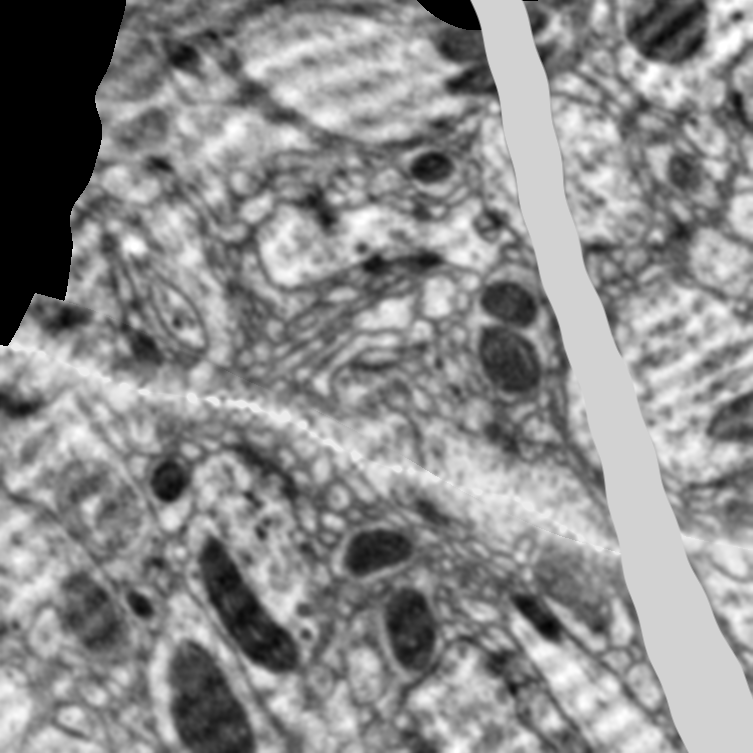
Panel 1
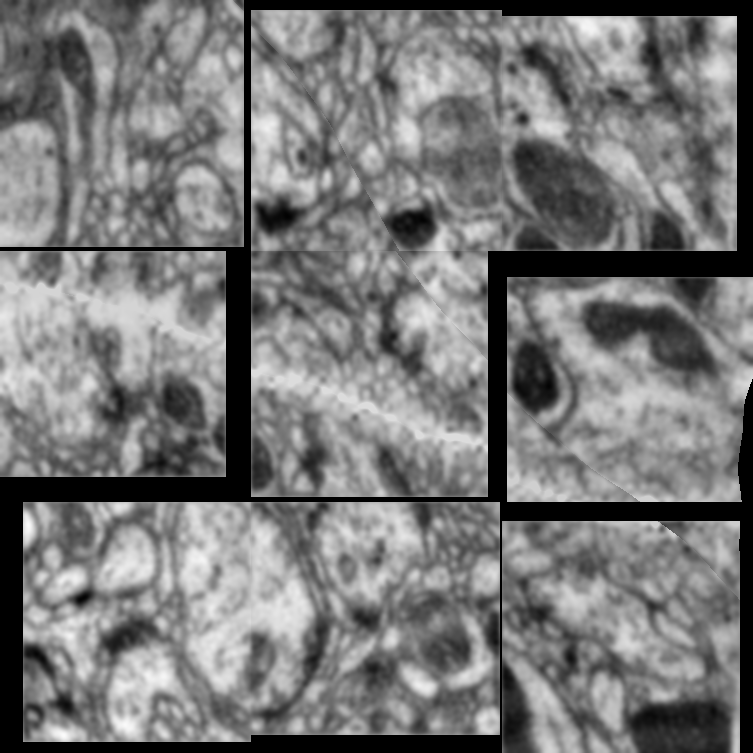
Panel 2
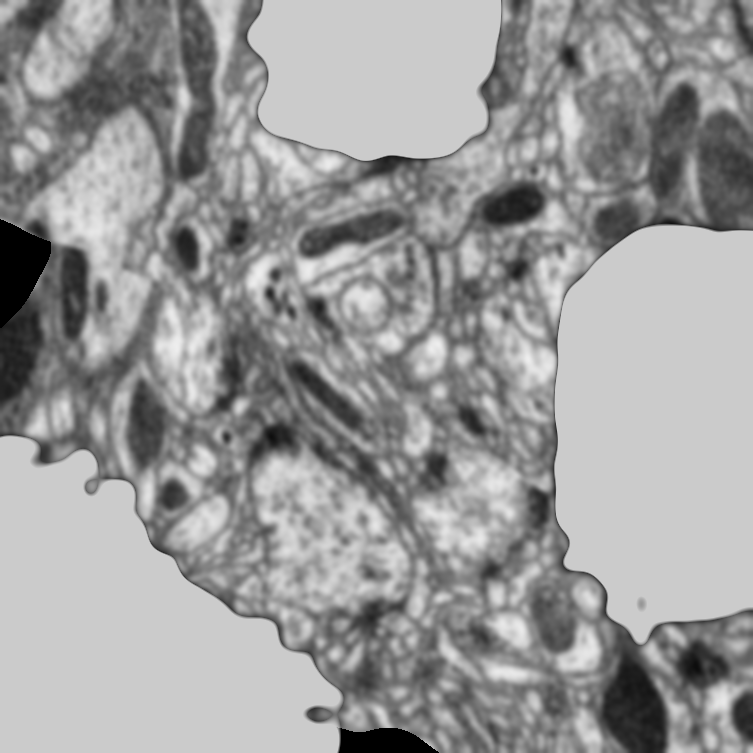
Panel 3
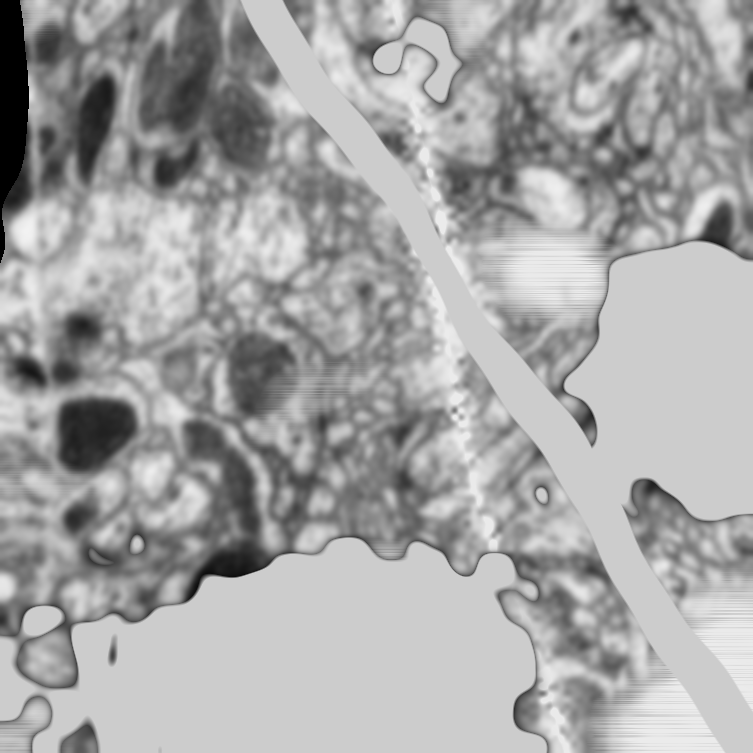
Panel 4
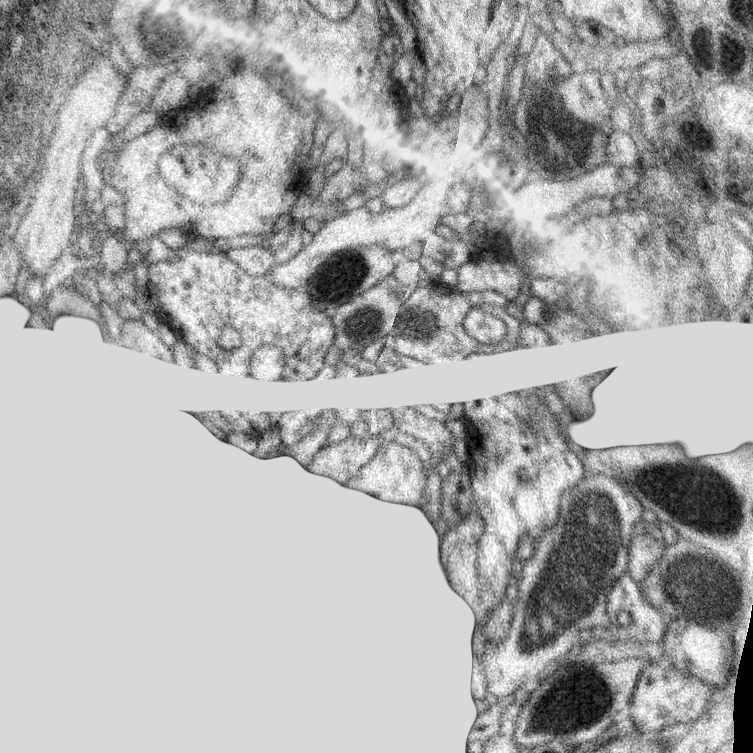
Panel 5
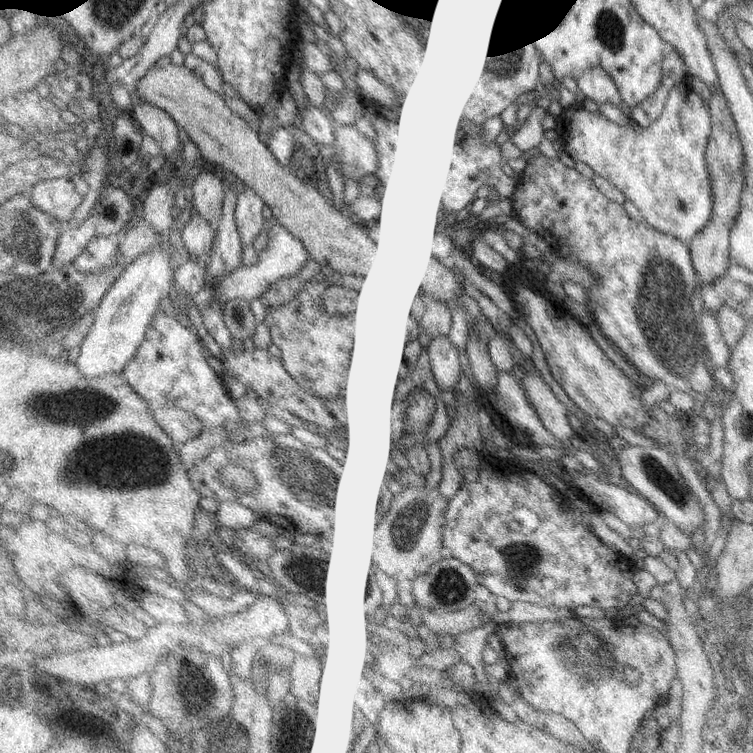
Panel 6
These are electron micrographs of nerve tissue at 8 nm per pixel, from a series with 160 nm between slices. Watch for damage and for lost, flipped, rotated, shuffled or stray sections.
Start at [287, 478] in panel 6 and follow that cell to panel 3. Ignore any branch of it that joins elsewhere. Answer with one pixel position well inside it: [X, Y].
[536, 380]

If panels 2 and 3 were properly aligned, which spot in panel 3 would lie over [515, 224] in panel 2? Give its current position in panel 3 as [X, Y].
[666, 199]

